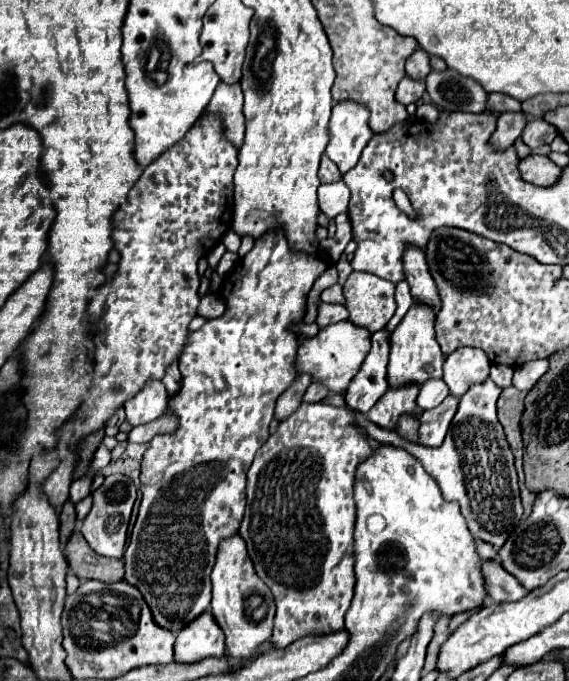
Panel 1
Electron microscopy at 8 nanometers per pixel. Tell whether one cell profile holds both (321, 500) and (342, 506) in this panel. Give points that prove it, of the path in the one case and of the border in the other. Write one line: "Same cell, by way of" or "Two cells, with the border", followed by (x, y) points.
Same cell, by way of (333, 502)

